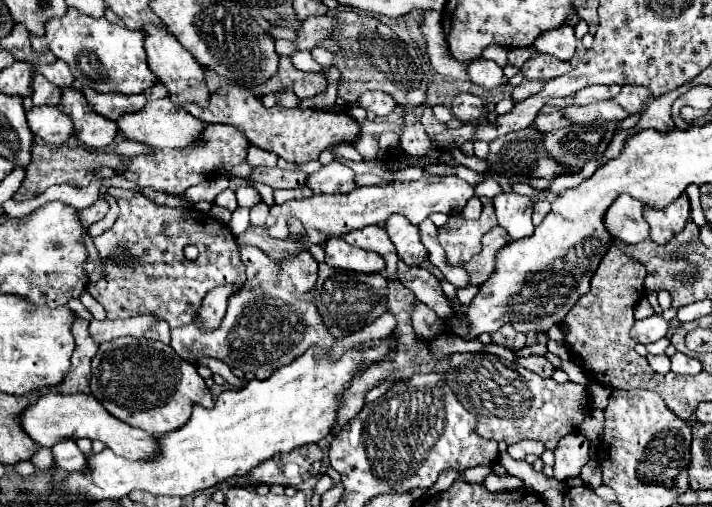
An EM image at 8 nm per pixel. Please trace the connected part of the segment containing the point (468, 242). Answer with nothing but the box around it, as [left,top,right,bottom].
[438,202,496,266]

